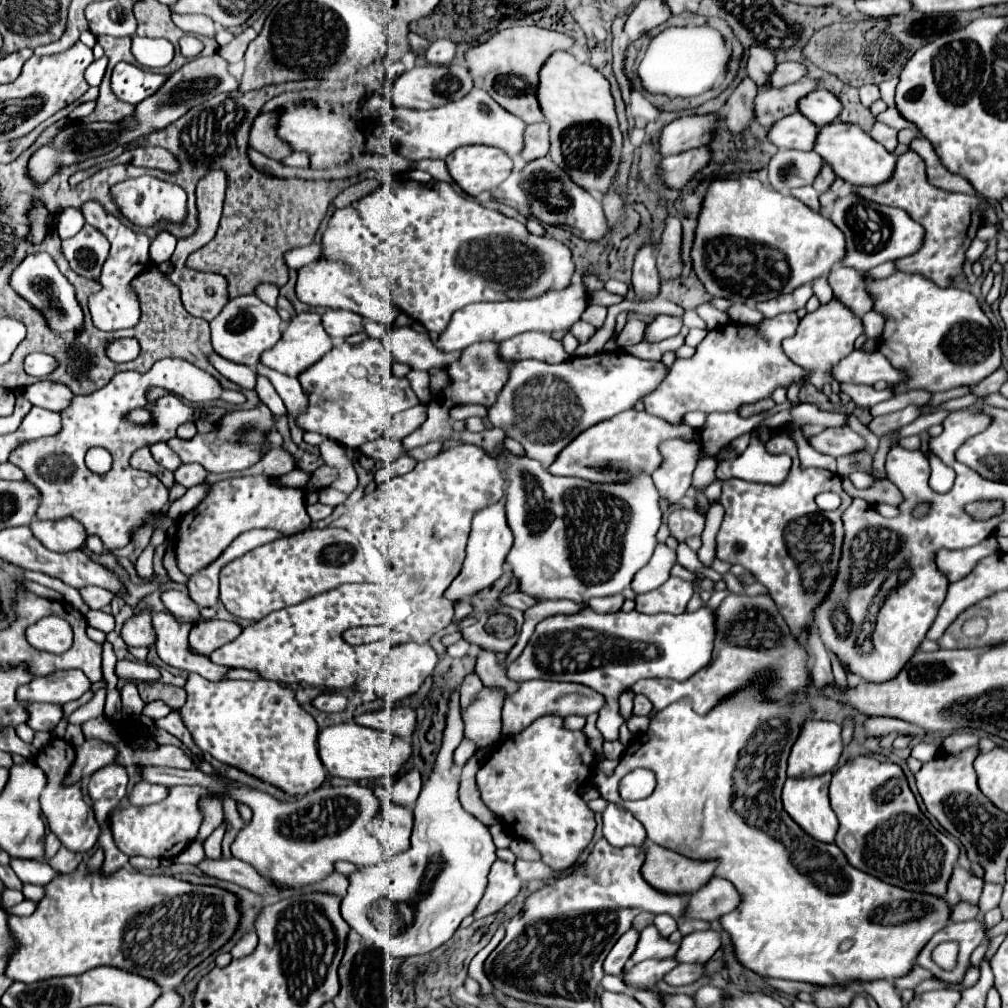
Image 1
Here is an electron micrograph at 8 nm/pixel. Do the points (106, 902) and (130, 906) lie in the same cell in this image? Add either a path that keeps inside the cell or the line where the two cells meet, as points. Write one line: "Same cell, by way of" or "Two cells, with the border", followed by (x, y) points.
Same cell, by way of (118, 902)

